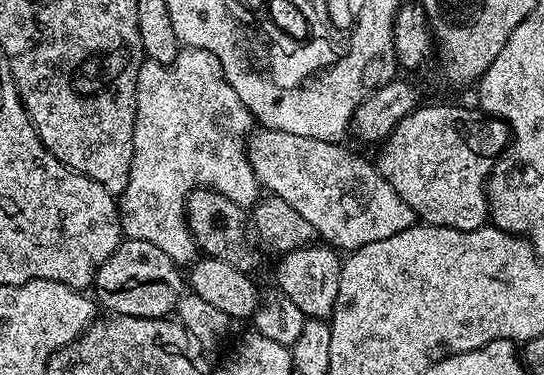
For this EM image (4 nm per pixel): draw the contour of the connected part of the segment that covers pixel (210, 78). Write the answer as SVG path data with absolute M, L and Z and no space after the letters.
M182 47L176 61L157 63L146 59L136 81L136 125L132 173L120 196L120 214L125 238L152 241L179 265L190 265L200 252L186 220L186 198L198 187L220 193L243 209L253 208L260 198L260 184L246 155L246 140L256 120L226 80L222 63L208 49Z

